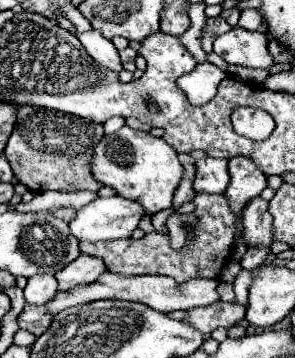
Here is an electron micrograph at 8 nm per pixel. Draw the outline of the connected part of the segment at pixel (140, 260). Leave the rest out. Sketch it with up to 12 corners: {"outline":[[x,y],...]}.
{"outline":[[196,194],[180,250],[170,236],[82,242],[118,274],[178,284],[218,280],[230,262],[236,214],[222,194]]}

